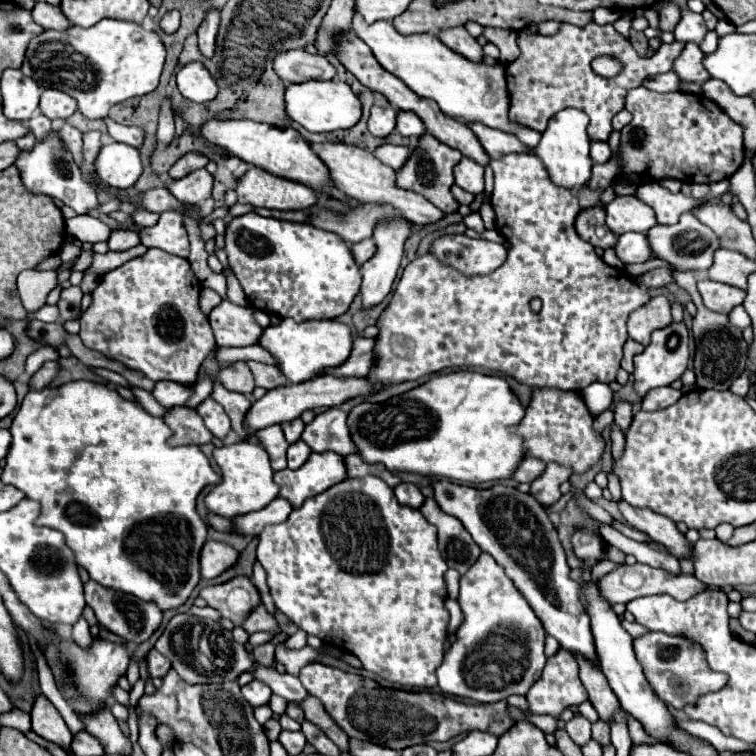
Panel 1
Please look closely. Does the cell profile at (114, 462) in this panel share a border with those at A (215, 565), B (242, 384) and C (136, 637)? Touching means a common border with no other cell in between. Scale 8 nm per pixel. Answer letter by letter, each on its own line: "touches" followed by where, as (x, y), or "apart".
A: touches (198, 557)
B: apart
C: touches (127, 593)

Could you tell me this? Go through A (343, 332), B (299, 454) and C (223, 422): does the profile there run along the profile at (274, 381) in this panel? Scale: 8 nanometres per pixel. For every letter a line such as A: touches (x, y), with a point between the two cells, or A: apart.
A: touches (282, 373)
B: apart
C: apart

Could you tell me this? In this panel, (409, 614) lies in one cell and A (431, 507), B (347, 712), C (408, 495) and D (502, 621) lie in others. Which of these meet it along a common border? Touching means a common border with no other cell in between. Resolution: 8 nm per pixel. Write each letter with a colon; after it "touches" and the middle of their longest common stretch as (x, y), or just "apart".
A: touches (436, 537)
B: touches (416, 689)
C: touches (402, 503)
D: touches (437, 667)

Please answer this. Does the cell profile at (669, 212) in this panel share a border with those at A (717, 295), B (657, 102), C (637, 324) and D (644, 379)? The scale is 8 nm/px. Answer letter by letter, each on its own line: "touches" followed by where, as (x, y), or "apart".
A: apart
B: touches (650, 180)
C: apart
D: apart

